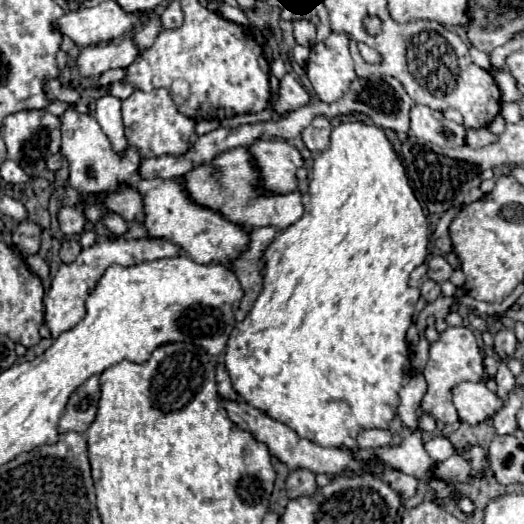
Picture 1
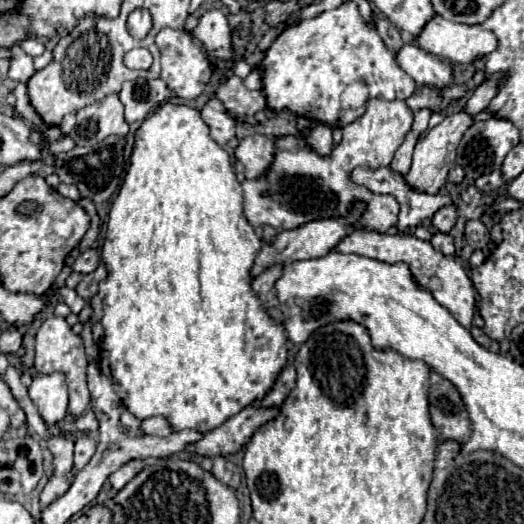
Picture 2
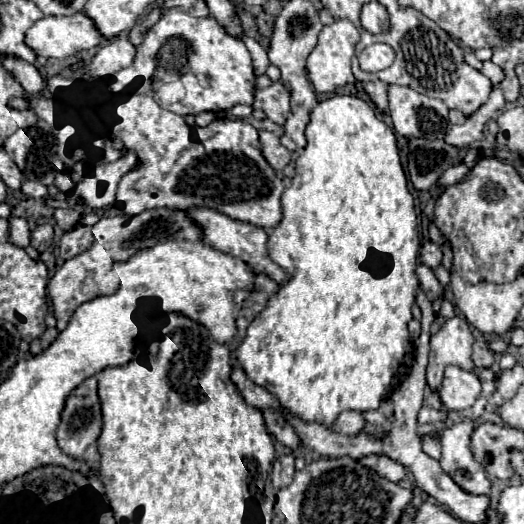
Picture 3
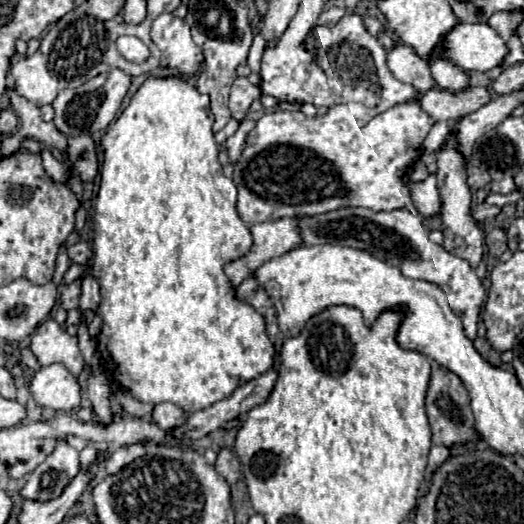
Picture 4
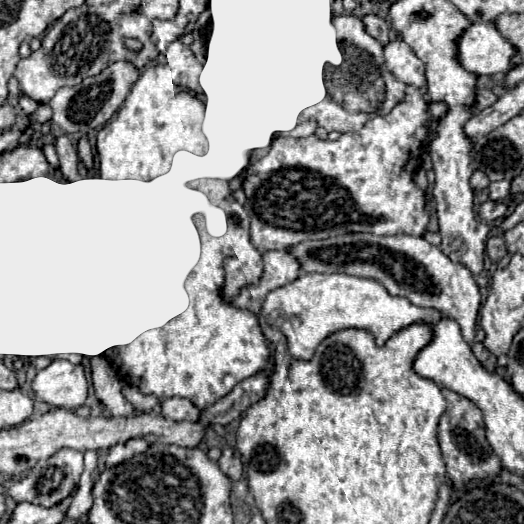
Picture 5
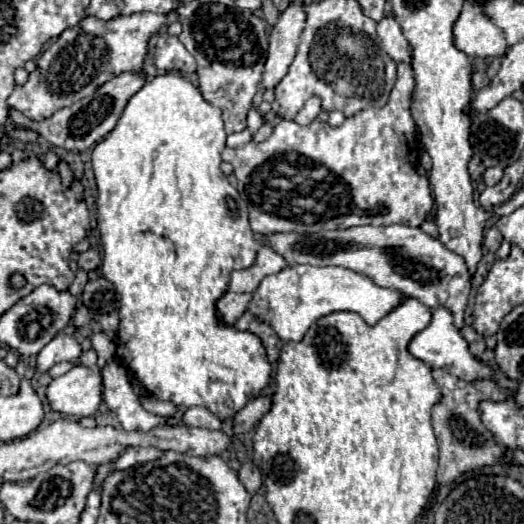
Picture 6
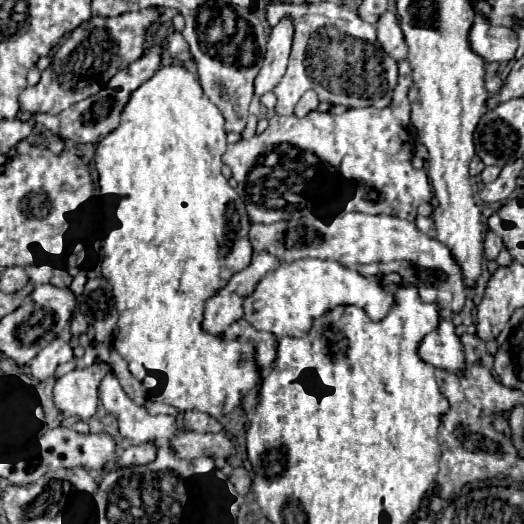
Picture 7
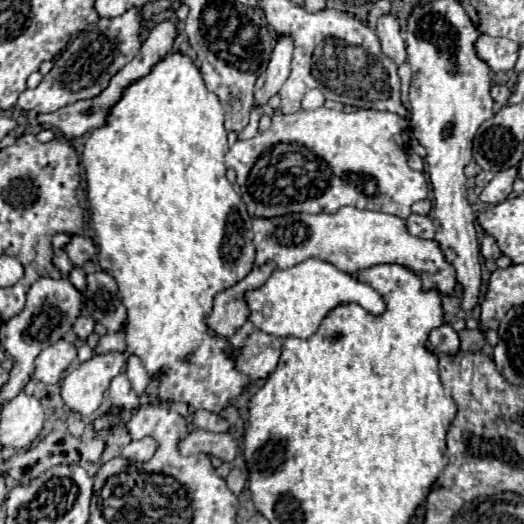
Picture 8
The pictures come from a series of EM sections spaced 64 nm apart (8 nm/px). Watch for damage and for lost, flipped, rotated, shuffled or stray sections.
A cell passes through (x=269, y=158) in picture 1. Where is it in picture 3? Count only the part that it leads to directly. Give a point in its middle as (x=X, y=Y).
(x=277, y=155)

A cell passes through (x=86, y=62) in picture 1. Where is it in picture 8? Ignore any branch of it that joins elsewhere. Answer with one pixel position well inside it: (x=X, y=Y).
(x=391, y=46)

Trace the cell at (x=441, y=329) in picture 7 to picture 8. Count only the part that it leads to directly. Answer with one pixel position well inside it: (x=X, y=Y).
(x=443, y=341)

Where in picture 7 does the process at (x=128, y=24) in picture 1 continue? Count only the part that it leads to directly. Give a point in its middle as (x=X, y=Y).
(x=493, y=44)

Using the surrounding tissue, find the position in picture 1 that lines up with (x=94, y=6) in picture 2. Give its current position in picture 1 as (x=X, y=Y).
(x=422, y=6)

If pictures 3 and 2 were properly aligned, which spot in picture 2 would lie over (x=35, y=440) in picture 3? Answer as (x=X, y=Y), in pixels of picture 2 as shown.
(x=496, y=429)

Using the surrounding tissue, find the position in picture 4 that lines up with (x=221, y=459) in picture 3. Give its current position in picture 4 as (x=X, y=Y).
(x=308, y=443)

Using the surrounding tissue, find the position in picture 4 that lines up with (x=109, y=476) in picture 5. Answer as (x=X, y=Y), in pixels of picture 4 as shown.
(x=108, y=479)

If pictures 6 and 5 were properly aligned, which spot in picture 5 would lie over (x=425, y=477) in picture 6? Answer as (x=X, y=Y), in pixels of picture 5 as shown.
(x=431, y=493)

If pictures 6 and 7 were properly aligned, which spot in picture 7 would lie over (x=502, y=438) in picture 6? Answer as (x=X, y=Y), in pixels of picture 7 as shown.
(x=505, y=441)

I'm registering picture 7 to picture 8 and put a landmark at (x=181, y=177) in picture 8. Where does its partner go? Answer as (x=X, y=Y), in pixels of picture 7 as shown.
(x=181, y=174)

